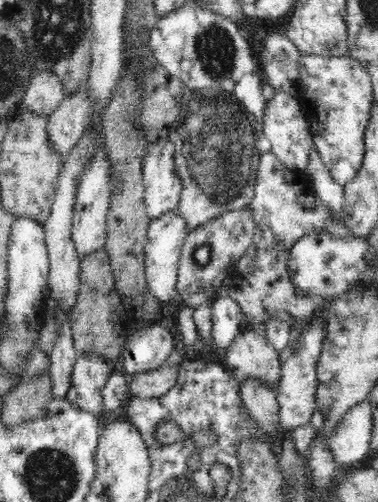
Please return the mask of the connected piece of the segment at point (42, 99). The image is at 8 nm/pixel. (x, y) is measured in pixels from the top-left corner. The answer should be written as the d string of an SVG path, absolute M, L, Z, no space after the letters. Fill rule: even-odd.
M34 71L21 106L30 113L49 117L67 95L58 75L50 71Z

